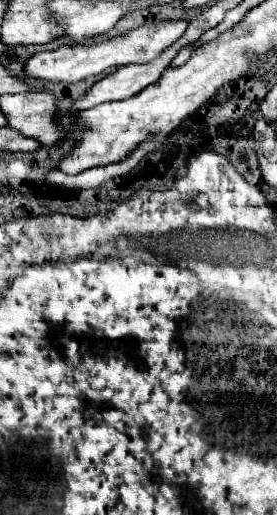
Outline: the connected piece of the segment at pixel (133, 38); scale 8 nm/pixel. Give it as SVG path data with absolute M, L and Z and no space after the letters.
M189 18L185 20L165 20L165 22L151 22L143 24L135 30L129 30L127 34L115 36L115 38L105 38L101 42L93 44L65 44L59 50L53 52L37 52L33 58L25 62L25 72L31 78L39 78L45 82L65 82L65 84L75 84L79 80L99 76L111 68L119 68L125 64L133 62L149 62L153 60L165 46L169 46L173 40L177 40L189 24Z

